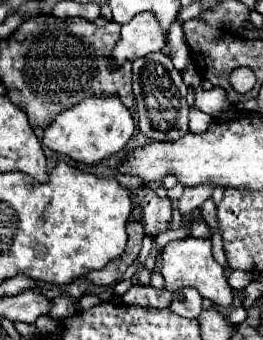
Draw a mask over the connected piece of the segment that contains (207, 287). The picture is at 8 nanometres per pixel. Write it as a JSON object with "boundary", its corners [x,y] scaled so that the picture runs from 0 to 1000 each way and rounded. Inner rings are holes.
{"boundary":[[[711,694],[711,700],[688,700],[688,706],[658,706],[620,729],[612,759],[620,759],[612,806],[627,818],[635,853],[665,859],[681,847],[734,841],[734,847],[757,853],[757,865],[772,876],[795,876],[825,900],[871,900],[886,888],[886,847],[863,835],[848,788],[810,759],[810,718],[802,718],[795,700]]]}

